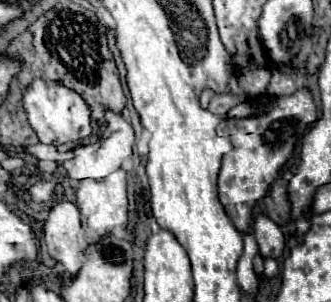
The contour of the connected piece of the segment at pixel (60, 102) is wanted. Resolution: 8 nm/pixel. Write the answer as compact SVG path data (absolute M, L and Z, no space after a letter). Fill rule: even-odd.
M35 79L27 87L27 91L23 95L23 103L25 103L27 117L29 117L29 125L35 129L41 143L61 145L61 143L79 141L79 139L85 139L91 135L89 107L85 105L85 101L75 91L71 91L59 83Z

